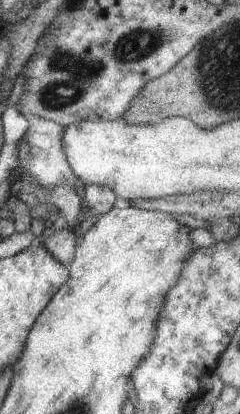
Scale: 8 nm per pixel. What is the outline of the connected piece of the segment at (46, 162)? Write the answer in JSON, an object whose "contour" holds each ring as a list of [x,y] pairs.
{"contour":[[[46,119],[28,127],[24,136],[19,140],[17,155],[21,172],[26,170],[34,177],[34,183],[44,188],[70,185],[74,190],[78,188],[79,178],[68,164],[63,145],[64,126]]]}

